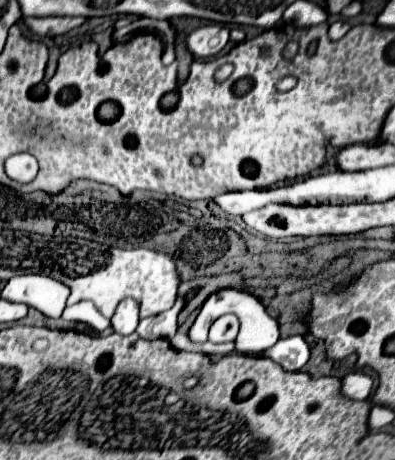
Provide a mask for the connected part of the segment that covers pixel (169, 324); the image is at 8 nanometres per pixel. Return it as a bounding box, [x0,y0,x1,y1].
[137,300,183,340]

